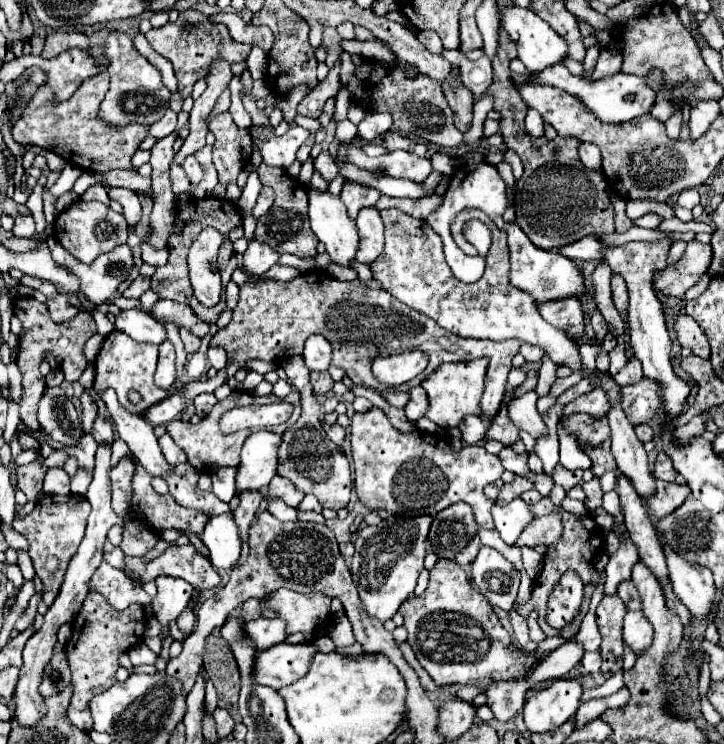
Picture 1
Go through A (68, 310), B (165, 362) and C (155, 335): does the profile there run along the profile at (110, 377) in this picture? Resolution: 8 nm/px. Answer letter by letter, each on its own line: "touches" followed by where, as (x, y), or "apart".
A: apart
B: touches (155, 370)
C: touches (134, 339)

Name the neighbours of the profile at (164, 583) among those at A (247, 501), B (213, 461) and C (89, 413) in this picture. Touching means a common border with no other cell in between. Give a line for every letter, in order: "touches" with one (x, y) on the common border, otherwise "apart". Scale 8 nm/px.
A: apart
B: apart
C: apart

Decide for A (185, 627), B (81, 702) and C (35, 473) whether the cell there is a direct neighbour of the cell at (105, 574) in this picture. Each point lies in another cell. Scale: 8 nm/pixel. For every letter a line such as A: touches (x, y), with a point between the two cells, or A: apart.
A: apart
B: touches (111, 604)
C: apart

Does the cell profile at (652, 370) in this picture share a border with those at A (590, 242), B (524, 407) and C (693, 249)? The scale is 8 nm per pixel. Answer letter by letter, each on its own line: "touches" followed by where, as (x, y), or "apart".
A: touches (600, 253)
B: apart
C: touches (653, 282)

